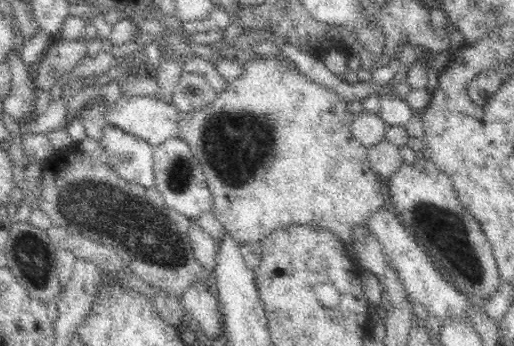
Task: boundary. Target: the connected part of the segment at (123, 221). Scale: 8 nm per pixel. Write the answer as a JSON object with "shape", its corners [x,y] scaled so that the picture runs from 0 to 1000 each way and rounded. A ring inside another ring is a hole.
{"shape":[[[179,399],[148,410],[144,425],[119,434],[117,445],[105,442],[88,468],[86,500],[72,535],[84,540],[76,604],[97,630],[101,653],[222,723],[276,812],[317,835],[321,847],[356,853],[377,809],[411,809],[412,795],[385,760],[372,723],[364,673],[374,639],[329,601],[305,540],[282,543],[237,514],[214,474],[206,428]]]}

